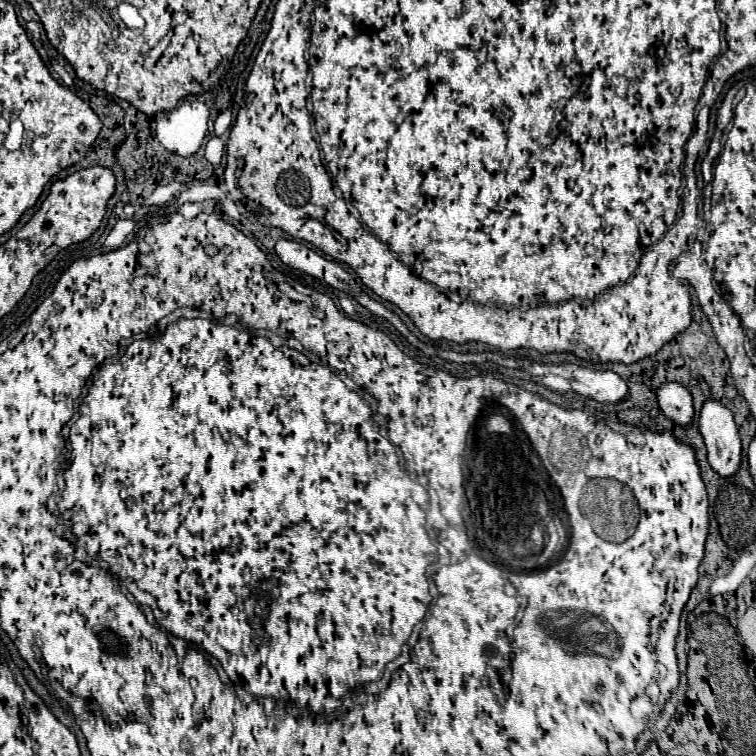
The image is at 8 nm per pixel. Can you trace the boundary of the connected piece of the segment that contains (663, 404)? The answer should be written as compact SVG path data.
M677 382L663 384L657 390L657 402L669 420L673 420L681 426L687 426L693 420L693 414L695 414L693 398L685 386L681 386Z

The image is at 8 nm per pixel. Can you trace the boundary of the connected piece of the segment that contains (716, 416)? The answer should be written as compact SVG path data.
M707 400L699 416L699 432L707 446L711 468L719 476L733 476L741 466L741 438L733 412L717 400Z

